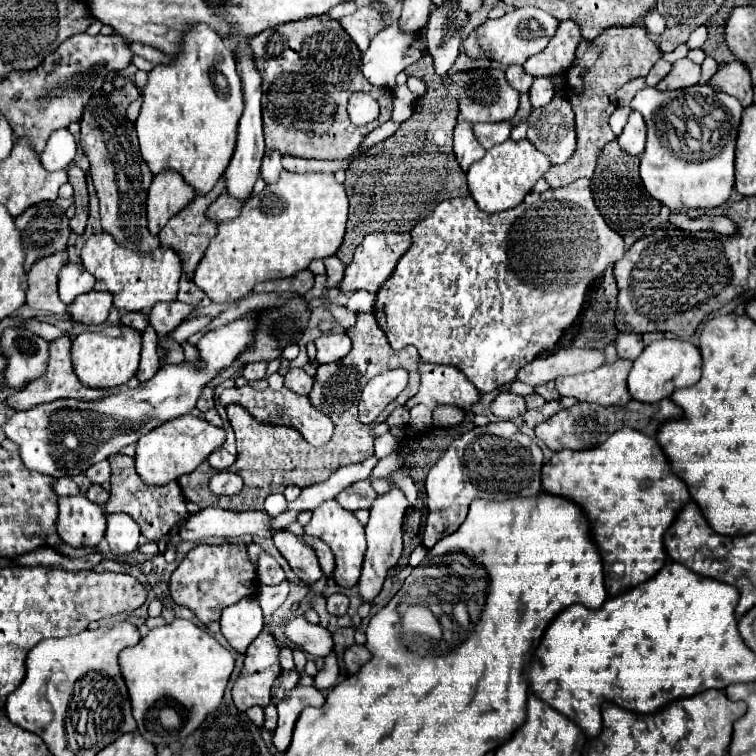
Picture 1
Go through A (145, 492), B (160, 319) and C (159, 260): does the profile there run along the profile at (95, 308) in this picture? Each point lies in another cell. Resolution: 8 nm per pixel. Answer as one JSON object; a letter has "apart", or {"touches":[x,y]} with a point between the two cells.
{"A":"apart","B":"apart","C":{"touches":[107,291]}}

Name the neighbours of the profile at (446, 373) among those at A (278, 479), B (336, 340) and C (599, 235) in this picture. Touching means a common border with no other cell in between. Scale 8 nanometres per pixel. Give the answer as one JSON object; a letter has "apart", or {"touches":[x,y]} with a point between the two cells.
{"A":{"touches":[419,384]},"B":"apart","C":{"touches":[459,371]}}

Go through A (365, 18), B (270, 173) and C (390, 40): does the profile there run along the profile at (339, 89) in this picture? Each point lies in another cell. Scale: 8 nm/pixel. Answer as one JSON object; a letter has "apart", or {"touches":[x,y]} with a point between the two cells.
{"A":{"touches":[349,36]},"B":{"touches":[274,151]},"C":{"touches":[367,79]}}

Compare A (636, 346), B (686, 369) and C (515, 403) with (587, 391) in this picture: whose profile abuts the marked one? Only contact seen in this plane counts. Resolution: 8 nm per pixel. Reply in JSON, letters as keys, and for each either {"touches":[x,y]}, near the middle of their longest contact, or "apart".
{"A":{"touches":[626,358]},"B":{"touches":[626,381]},"C":"apart"}

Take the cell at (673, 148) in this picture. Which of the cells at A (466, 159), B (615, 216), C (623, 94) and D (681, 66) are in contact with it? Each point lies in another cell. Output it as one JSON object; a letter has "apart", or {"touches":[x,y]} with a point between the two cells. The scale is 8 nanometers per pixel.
{"A":"apart","B":{"touches":[644,185]},"C":{"touches":[635,94]},"D":{"touches":[677,88]}}

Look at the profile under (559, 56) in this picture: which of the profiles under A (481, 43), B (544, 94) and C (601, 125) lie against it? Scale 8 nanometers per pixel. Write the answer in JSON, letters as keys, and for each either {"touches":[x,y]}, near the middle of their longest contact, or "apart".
{"A":{"touches":[544,47]},"B":{"touches":[544,75]},"C":{"touches":[573,56]}}

